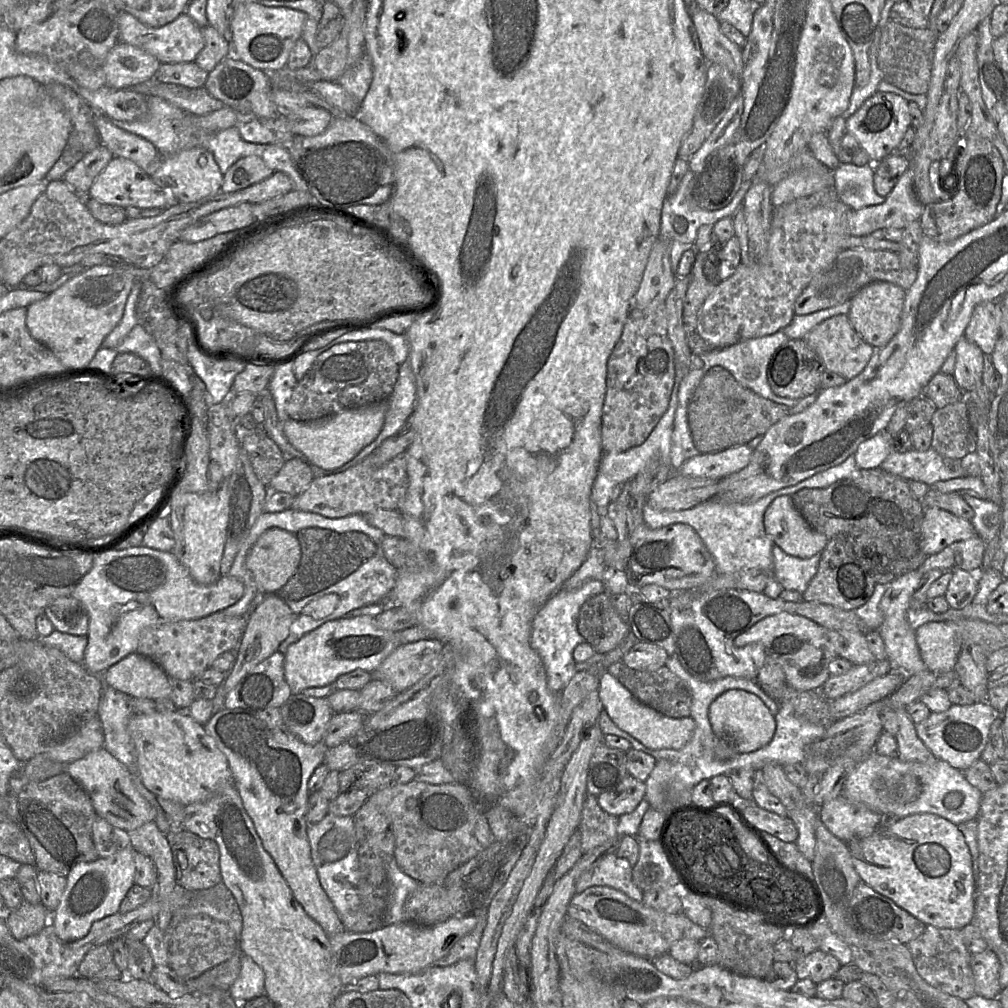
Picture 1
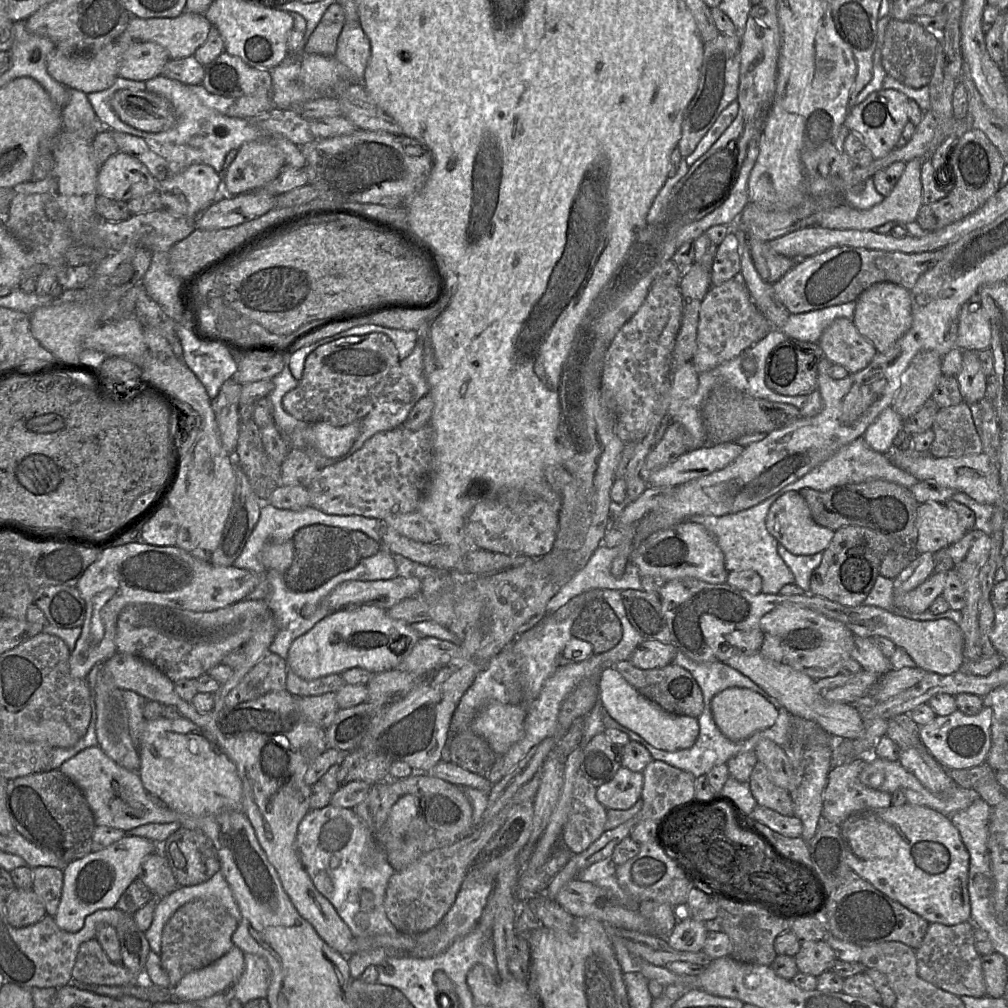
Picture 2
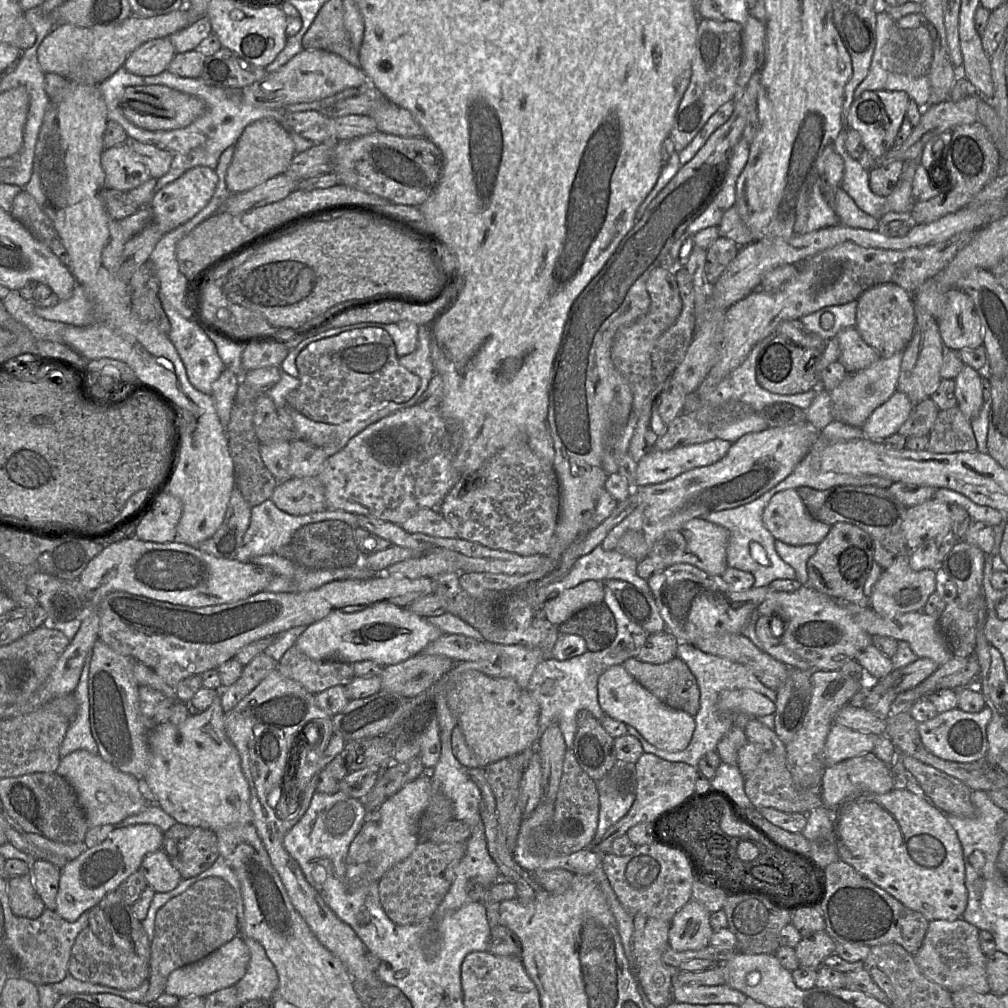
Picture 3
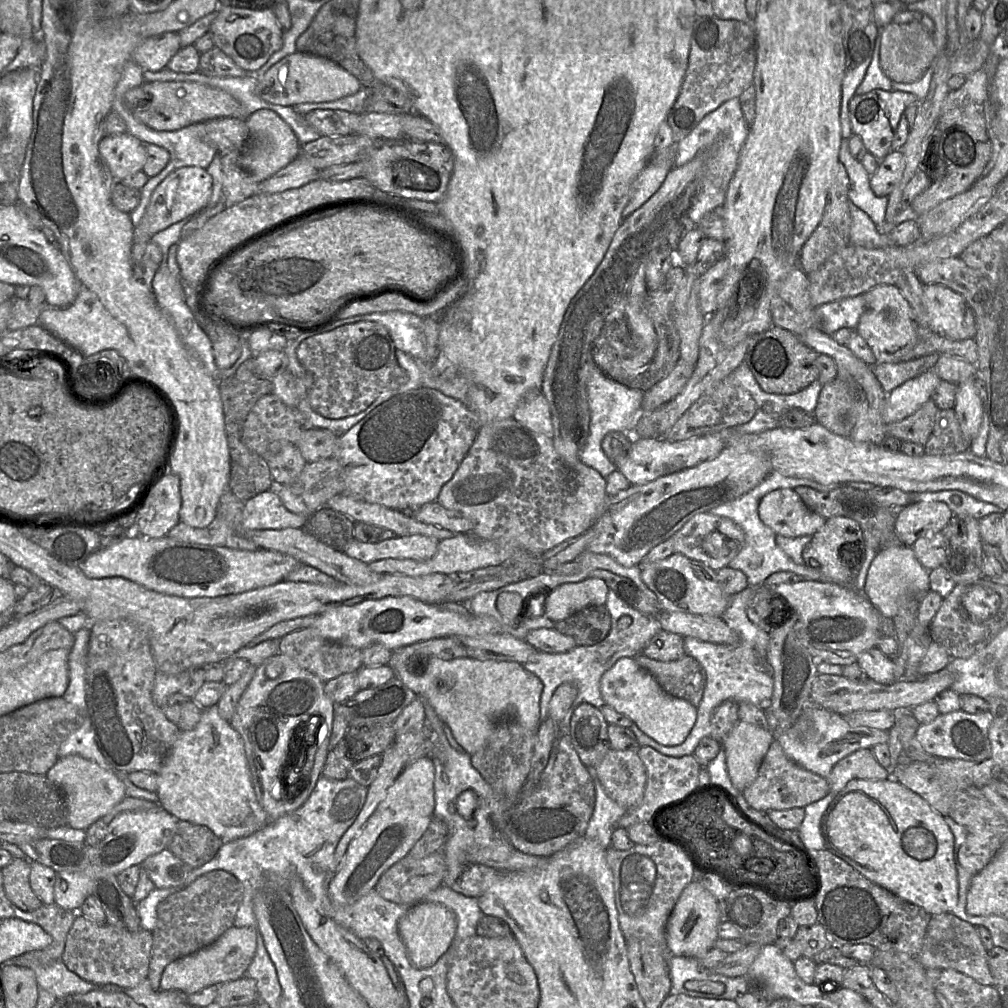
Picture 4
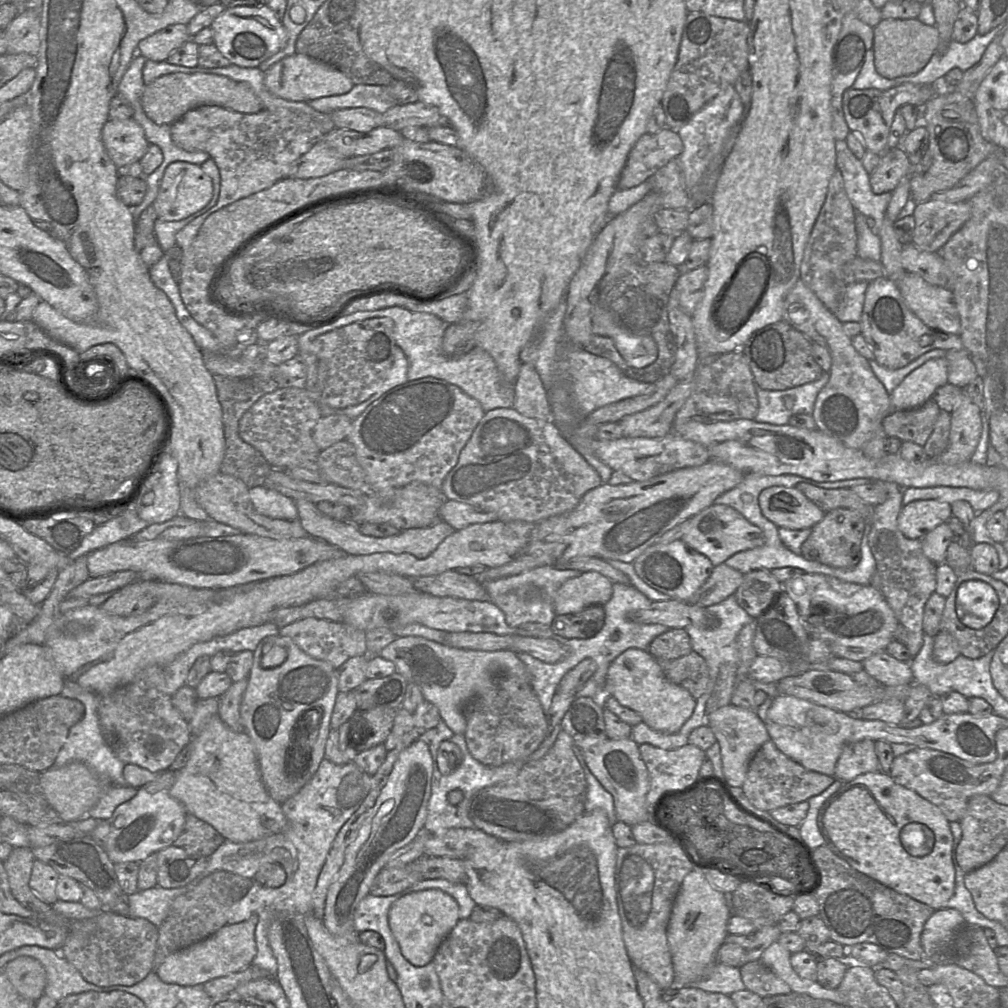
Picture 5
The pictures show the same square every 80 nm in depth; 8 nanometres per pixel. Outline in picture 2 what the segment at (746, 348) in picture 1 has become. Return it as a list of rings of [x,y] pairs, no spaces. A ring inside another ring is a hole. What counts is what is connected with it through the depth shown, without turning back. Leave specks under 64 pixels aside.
[[[772,329],[765,338],[744,350],[737,357],[718,365],[717,367],[710,371],[698,374],[698,387],[701,384],[704,393],[707,389],[714,389],[714,387],[717,385],[727,384],[754,398],[765,399],[771,402],[791,404],[797,407],[798,409],[801,409],[807,400],[806,395],[802,396],[781,395],[770,389],[765,382],[764,371],[767,357],[777,345],[779,345],[786,339],[788,338],[781,330]]]

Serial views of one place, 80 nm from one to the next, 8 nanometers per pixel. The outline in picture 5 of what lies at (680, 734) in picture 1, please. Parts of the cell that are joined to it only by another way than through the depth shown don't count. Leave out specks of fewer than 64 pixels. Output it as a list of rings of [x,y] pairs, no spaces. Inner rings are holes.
[[[630,648],[621,653],[607,671],[606,687],[611,697],[640,714],[644,723],[660,732],[678,732],[691,717],[696,705],[689,691],[666,678],[659,660],[648,650]]]

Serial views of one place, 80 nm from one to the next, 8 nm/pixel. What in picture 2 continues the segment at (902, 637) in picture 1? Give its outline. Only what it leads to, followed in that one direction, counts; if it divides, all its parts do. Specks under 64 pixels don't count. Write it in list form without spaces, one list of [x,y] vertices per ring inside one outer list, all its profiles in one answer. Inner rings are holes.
[[[919,553],[893,580],[893,594],[911,591],[922,584],[934,572],[934,565],[933,553]]]

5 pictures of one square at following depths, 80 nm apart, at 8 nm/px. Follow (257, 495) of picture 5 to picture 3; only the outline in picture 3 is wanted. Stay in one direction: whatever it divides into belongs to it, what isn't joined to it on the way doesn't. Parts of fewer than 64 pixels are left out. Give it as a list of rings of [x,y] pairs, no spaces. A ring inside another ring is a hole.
[[[267,499],[261,504],[251,507],[250,524],[245,532],[242,546],[236,555],[236,559],[241,562],[247,562],[253,560],[255,557],[282,552],[284,546],[287,546],[290,543],[293,534],[300,527],[309,523],[324,520],[340,520],[354,529],[359,527],[357,515],[354,513],[327,508],[323,511],[295,516],[282,511],[271,499]]]

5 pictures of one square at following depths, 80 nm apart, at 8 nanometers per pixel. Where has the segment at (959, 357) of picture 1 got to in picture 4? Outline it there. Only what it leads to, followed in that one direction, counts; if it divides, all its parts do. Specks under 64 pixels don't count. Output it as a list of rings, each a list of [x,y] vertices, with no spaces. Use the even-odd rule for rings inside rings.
[[[975,377],[958,384],[954,406],[961,431],[970,441],[977,435],[984,413],[974,382]]]

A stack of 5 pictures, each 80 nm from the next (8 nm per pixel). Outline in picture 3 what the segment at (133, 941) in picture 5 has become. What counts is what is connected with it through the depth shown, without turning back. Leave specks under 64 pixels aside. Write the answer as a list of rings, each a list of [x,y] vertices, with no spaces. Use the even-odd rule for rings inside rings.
[[[86,927],[80,931],[73,944],[68,973],[83,982],[131,990],[148,980],[149,964],[134,952],[123,952],[113,944],[105,945]]]

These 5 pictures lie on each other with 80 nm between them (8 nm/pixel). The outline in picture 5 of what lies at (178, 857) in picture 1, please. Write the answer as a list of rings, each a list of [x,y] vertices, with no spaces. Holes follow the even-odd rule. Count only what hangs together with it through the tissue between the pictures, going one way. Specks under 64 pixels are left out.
[[[188,814],[173,845],[182,848],[193,858],[203,858],[210,857],[224,841],[224,837],[210,824]]]

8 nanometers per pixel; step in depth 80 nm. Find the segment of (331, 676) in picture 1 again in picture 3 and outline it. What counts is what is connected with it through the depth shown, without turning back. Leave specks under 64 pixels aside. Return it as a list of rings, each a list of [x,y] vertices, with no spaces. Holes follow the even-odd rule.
[[[376,603],[352,611],[331,611],[319,621],[308,625],[297,638],[294,645],[314,660],[335,659],[348,663],[372,660],[386,667],[403,662],[422,652],[429,643],[440,638],[442,635],[444,633],[438,627],[431,624],[426,618],[415,614],[407,607],[399,607],[391,603]]]

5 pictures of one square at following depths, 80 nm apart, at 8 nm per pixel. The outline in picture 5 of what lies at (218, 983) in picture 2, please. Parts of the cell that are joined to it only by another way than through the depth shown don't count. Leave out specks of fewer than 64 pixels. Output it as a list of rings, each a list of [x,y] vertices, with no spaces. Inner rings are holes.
[[[252,916],[248,921],[226,924],[210,937],[172,953],[158,967],[159,978],[169,984],[194,986],[245,970],[256,956],[256,922],[257,916]]]

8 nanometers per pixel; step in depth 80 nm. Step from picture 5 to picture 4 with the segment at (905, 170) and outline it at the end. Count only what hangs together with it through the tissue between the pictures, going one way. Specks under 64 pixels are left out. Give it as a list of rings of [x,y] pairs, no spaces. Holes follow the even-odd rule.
[[[891,150],[879,161],[876,172],[870,175],[870,187],[877,197],[889,197],[900,182],[905,169],[905,157],[900,150]]]

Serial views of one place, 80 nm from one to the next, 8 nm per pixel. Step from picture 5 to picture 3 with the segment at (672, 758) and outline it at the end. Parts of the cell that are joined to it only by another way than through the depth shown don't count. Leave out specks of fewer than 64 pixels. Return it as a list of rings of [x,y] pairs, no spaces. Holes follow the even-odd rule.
[[[644,752],[635,764],[636,798],[629,812],[617,823],[607,829],[594,849],[608,853],[613,841],[626,835],[627,831],[638,823],[657,819],[667,808],[681,803],[694,795],[697,767],[684,762],[670,762],[654,754]]]

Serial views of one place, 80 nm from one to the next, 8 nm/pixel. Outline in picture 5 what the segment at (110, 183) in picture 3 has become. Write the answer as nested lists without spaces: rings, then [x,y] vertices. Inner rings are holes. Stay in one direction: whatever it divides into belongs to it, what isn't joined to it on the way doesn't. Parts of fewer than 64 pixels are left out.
[[[133,117],[108,119],[102,129],[102,142],[117,168],[140,161],[150,144]]]

